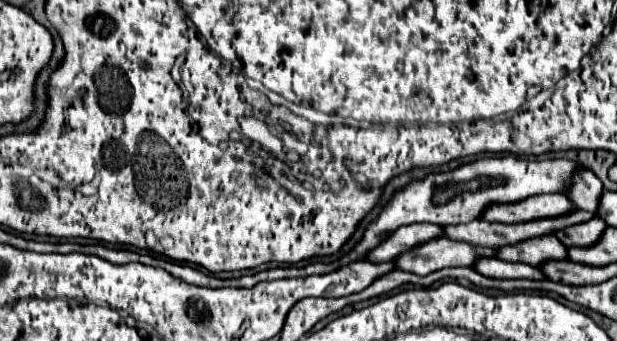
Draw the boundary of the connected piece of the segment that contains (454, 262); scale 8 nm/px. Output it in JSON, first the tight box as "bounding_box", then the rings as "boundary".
{"bounding_box":[397,238,497,276],"boundary":[[[441,238],[441,240],[433,240],[433,244],[425,244],[425,248],[415,248],[413,252],[405,252],[405,254],[407,256],[397,258],[397,268],[419,276],[427,276],[435,270],[451,268],[451,266],[473,268],[475,262],[481,258],[495,258],[497,250]]]}

